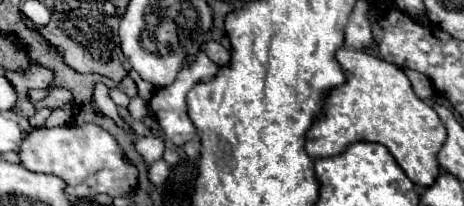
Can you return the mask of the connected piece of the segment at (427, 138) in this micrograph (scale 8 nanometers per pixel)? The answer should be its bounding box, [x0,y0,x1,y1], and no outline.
[308,49,446,187]

